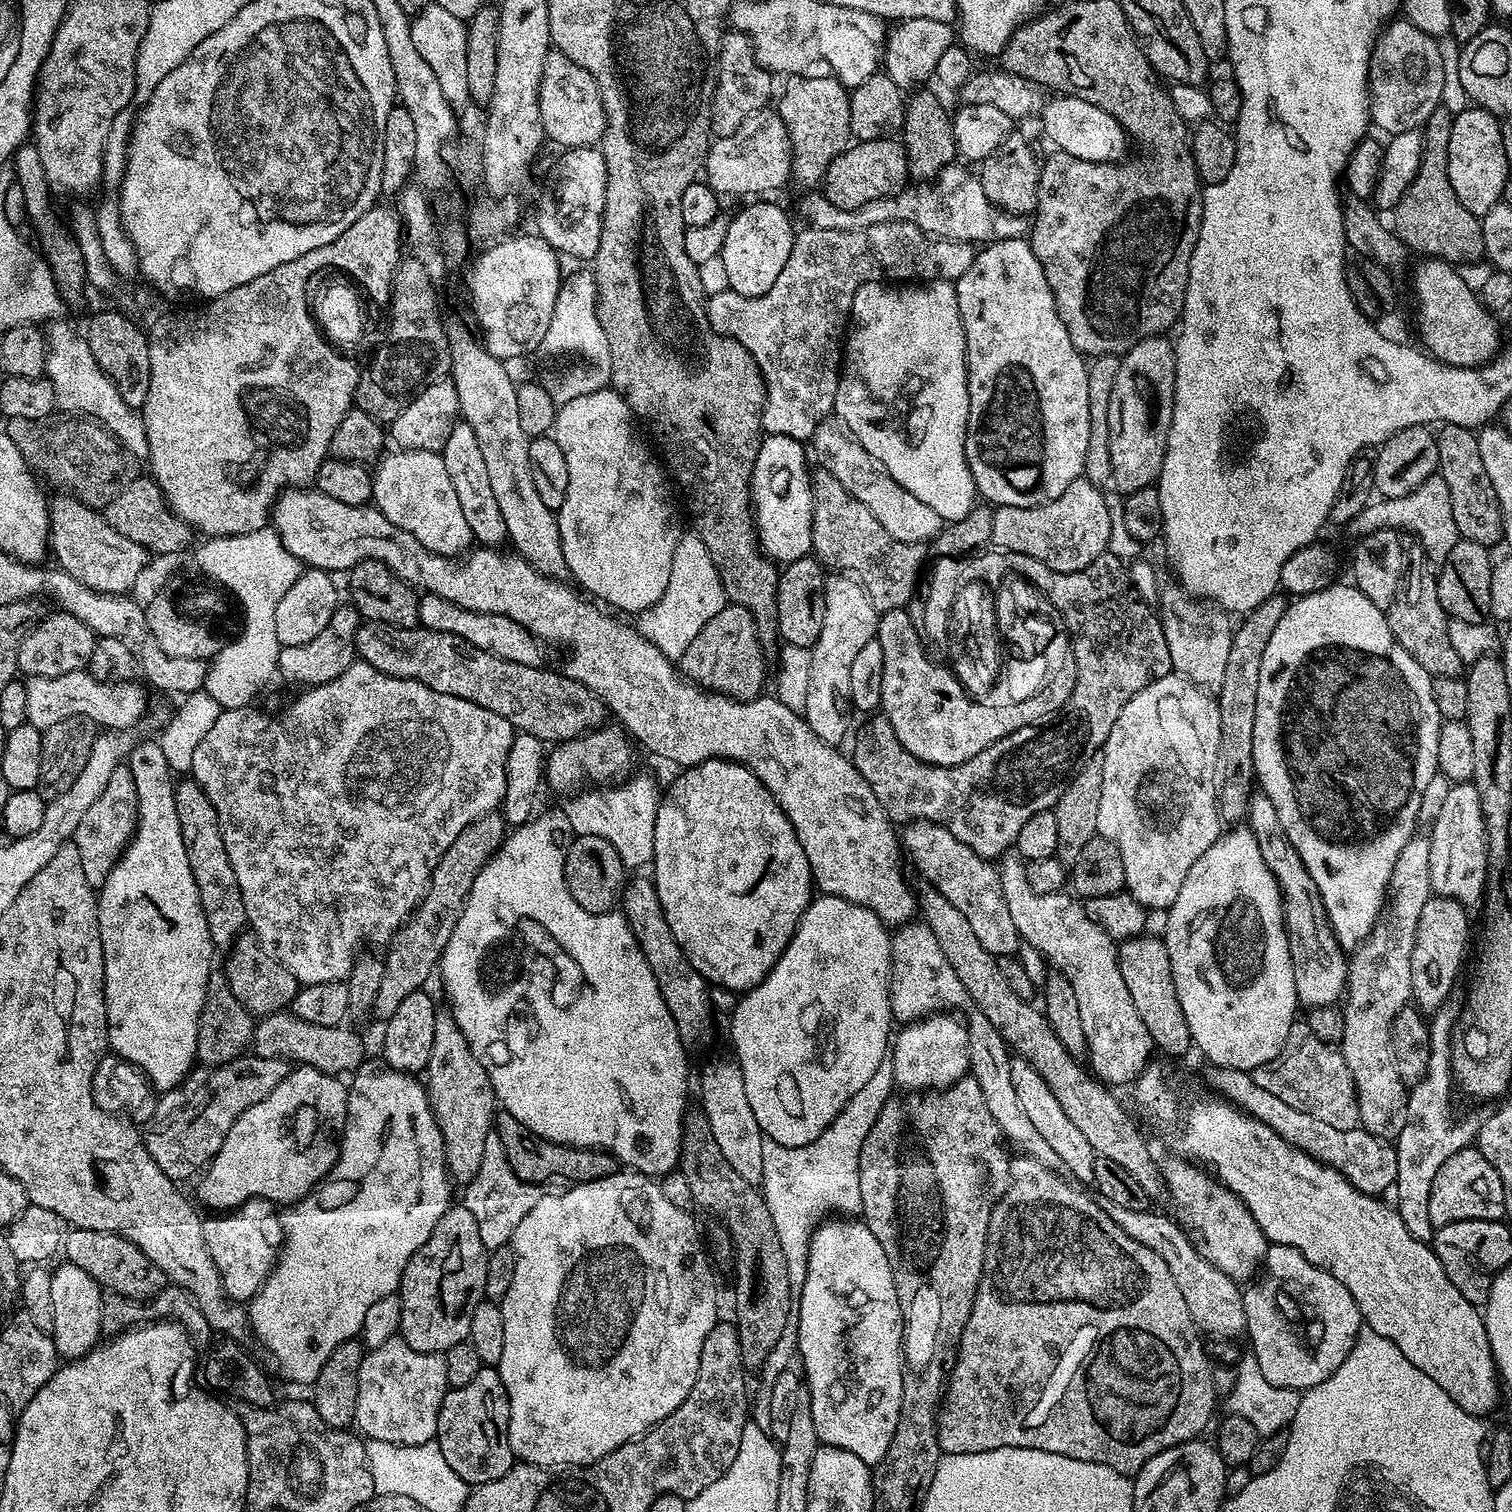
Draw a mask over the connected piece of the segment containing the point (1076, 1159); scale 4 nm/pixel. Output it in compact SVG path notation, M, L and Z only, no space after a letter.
M1016 1058L1010 1066L1010 1082L1014 1082L1014 1094L1018 1094L1018 1103L1026 1113L1026 1118L1030 1118L1030 1123L1038 1129L1038 1134L1042 1134L1042 1139L1050 1145L1050 1150L1054 1150L1054 1154L1062 1158L1065 1169L1069 1173L1072 1171L1071 1175L1077 1181L1091 1182L1094 1178L1096 1151L1092 1149L1082 1130L1074 1126L1066 1110L1062 1110L1062 1102L1054 1096L1054 1090L1050 1090L1046 1078L1042 1078L1042 1074L1038 1074L1038 1070L1034 1070L1034 1066L1030 1066L1028 1061Z

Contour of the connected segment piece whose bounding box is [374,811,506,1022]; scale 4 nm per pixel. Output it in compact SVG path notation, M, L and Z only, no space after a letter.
M495 811L470 822L470 826L466 826L466 830L462 830L462 834L458 834L458 838L450 842L450 850L446 850L438 866L434 866L424 899L416 905L416 911L408 917L406 923L397 930L391 944L387 945L388 956L383 957L384 977L374 1009L375 1015L381 1016L381 1021L387 1022L409 994L421 991L425 987L424 983L434 976L440 955L446 948L446 942L450 940L460 911L464 909L464 902L474 886L474 878L478 878L486 862L499 850L505 835L505 817Z

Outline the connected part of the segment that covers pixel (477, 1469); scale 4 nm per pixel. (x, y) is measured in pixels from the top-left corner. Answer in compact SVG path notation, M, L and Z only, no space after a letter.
M481 1366L466 1386L451 1389L440 1404L434 1442L442 1450L442 1458L470 1486L494 1482L514 1467L512 1447L508 1441L510 1402L499 1371Z

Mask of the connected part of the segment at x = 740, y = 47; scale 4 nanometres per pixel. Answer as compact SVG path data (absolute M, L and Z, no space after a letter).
M728 30L723 33L720 41L720 59L716 66L716 89L712 99L712 135L719 138L734 134L746 118L750 118L755 112L763 112L769 107L768 99L772 96L773 73L763 68L756 60L756 52L752 49L750 38L745 32Z

